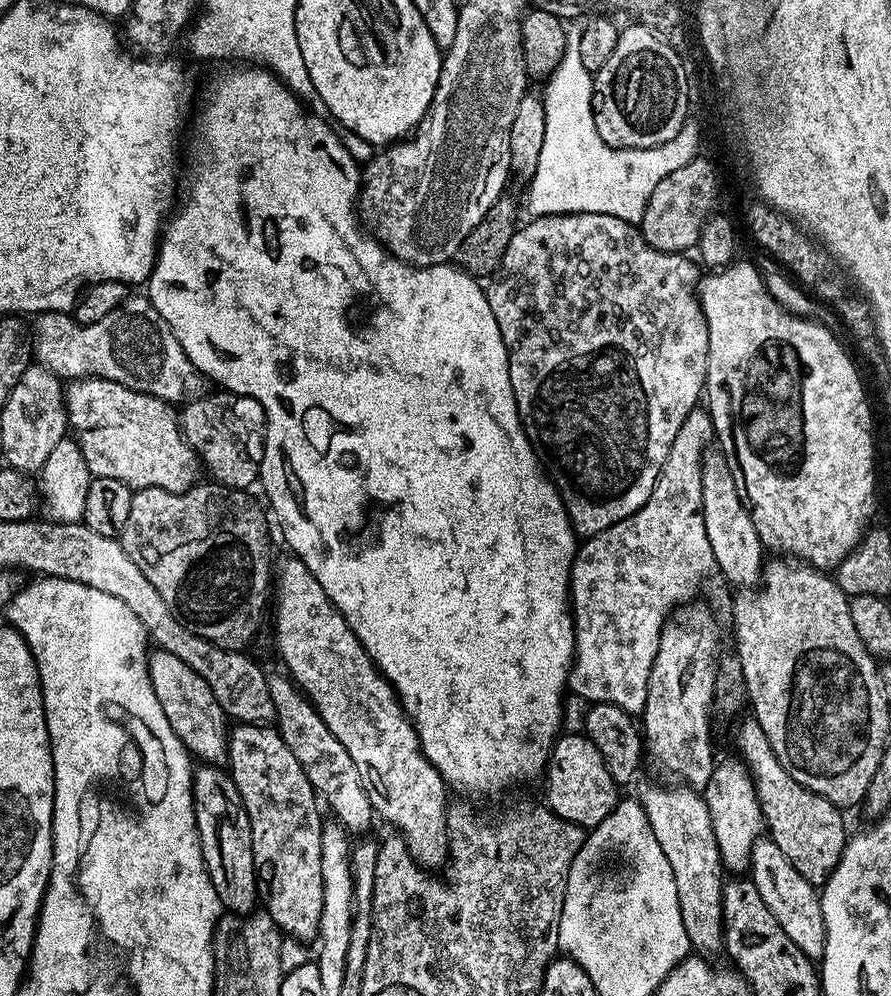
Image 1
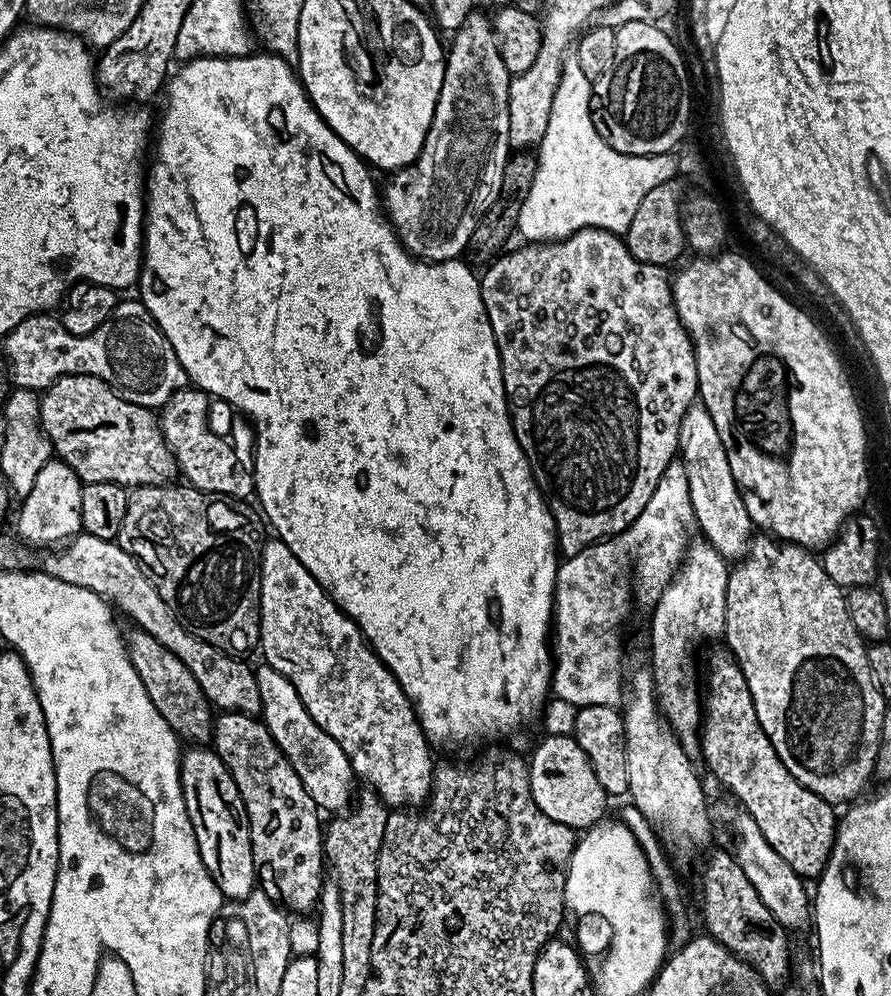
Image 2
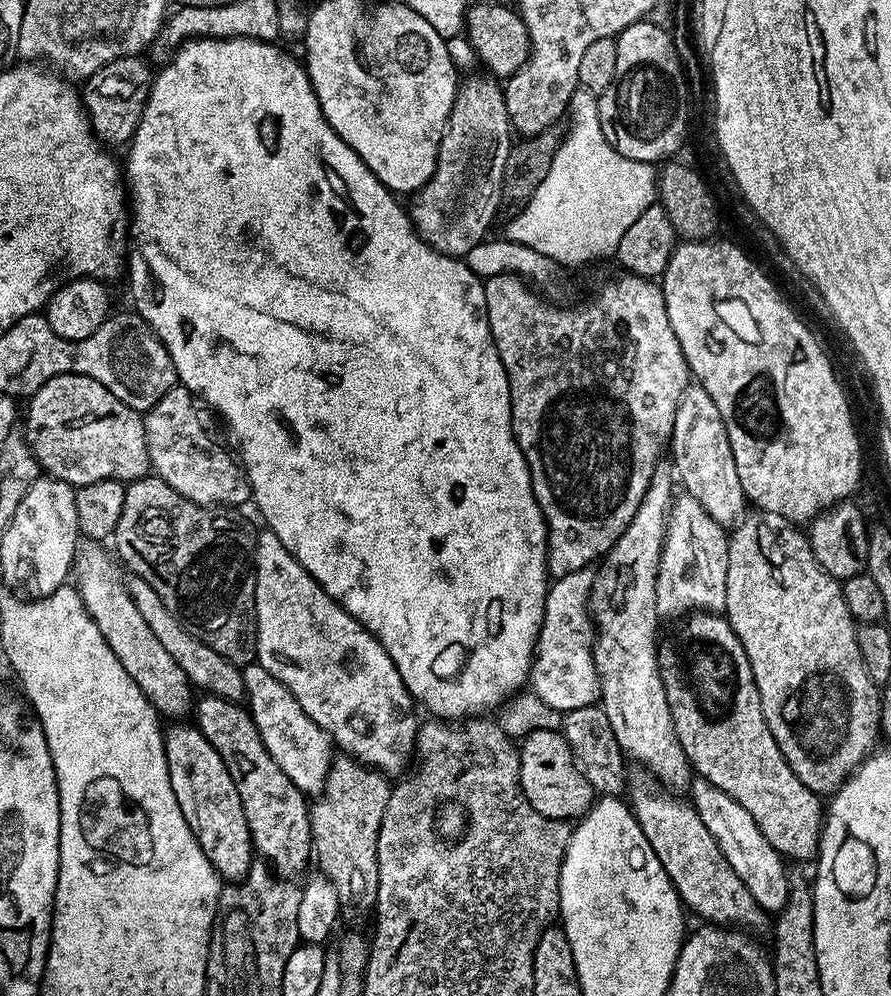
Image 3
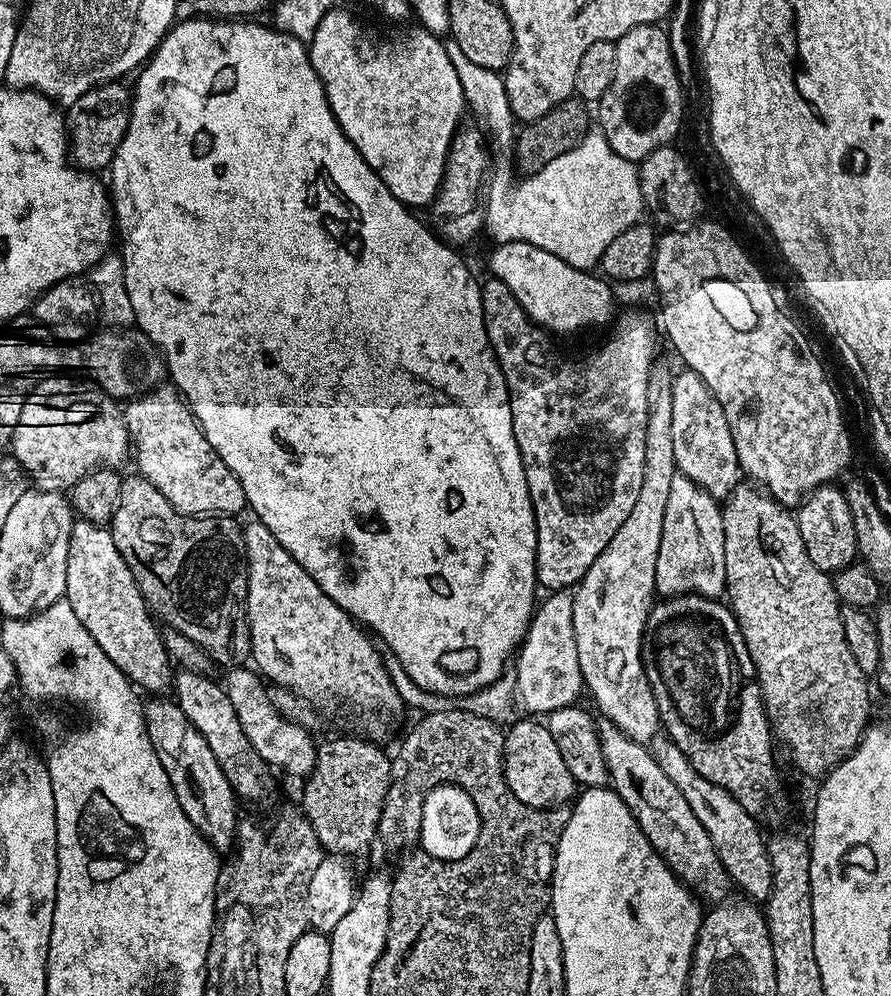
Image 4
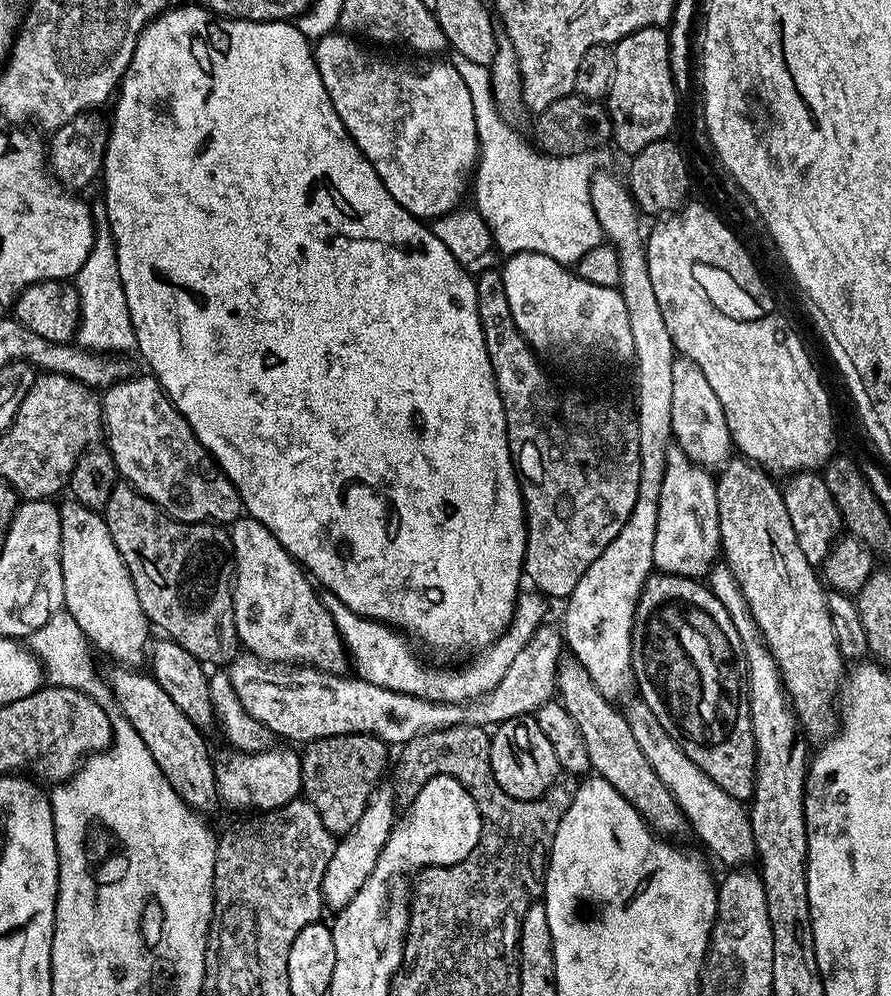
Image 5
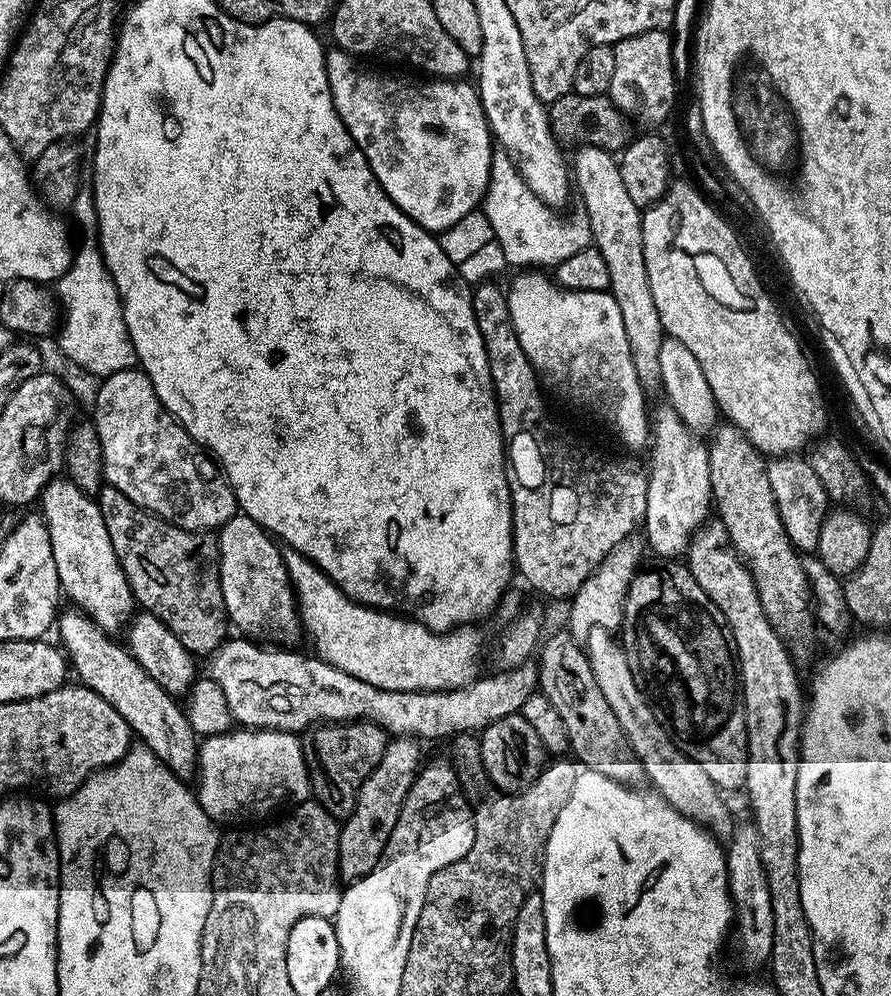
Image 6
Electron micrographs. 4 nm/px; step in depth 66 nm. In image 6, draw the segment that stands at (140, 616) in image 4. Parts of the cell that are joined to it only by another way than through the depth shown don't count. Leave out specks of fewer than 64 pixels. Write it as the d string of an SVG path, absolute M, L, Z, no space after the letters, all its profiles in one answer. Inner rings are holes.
M54 478L40 493L38 508L44 517L45 524L48 525L50 546L54 550L54 566L58 570L63 595L67 599L69 596L76 603L73 605L79 611L85 612L102 631L116 634L120 627L121 631L133 615L134 597L132 587L128 585L126 574L118 562L118 554L114 554L114 546L110 546L110 534L106 534L106 522L102 522L99 503L82 490L78 490L78 486L74 486L72 480Z

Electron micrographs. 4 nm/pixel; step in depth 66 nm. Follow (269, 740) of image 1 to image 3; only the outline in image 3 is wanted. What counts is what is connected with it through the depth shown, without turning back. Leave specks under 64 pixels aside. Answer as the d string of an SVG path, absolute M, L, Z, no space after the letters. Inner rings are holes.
M207 694L201 695L194 704L194 719L195 727L199 728L200 733L208 739L210 746L214 746L214 750L218 750L218 754L222 758L222 762L226 766L226 770L230 774L230 778L234 778L234 786L238 790L238 798L242 798L242 806L244 807L244 813L246 814L246 822L248 823L248 829L252 835L252 847L255 855L259 857L261 861L267 862L272 871L279 874L284 878L296 878L296 875L307 866L308 860L310 864L310 857L313 855L312 851L312 831L310 830L310 818L308 817L310 811L309 801L306 799L304 793L298 791L294 786L294 782L290 782L290 778L286 778L286 774L282 774L282 770L278 770L278 762L274 762L274 758L270 758L270 754L266 750L266 746L262 742L262 738L258 734L258 728L254 726L252 721L252 715L249 714L247 707L243 703L233 702L230 700L224 700L221 696L210 696Z

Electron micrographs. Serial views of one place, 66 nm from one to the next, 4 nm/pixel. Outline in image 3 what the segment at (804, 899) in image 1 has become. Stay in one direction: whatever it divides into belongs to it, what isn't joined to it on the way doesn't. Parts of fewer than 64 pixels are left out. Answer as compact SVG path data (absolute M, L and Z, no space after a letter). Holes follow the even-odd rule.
M699 778L691 781L691 792L692 807L702 818L706 830L710 830L710 834L714 834L714 842L718 842L718 846L722 850L726 862L730 862L734 874L738 874L738 878L742 878L742 882L746 882L746 890L750 890L750 894L754 894L760 908L769 914L778 914L788 901L790 872L784 869L785 857L781 856L778 850L774 850L774 846L770 846L770 842L766 842L766 838L762 834L762 830L758 830L754 818L750 818L750 814L746 814L744 807L738 802L734 802L734 798L730 798L730 794L722 794L722 790L718 790L718 786Z

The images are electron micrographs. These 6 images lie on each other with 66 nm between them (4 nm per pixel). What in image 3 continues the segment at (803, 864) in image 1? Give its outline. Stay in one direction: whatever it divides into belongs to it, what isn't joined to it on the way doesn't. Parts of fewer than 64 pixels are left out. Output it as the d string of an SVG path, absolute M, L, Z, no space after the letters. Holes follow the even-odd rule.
M695 611L685 615L677 624L680 625L665 640L663 637L659 641L656 662L660 667L674 730L691 771L741 804L746 814L754 818L758 830L762 830L766 842L770 842L770 846L774 846L781 856L789 861L815 861L820 851L825 805L821 797L808 789L794 770L790 770L782 750L778 750L778 742L774 742L770 726L766 726L766 714L762 714L762 698L754 682L754 670L750 670L750 658L746 658L746 650L742 642L738 642L738 634L734 634L723 615L715 612Z

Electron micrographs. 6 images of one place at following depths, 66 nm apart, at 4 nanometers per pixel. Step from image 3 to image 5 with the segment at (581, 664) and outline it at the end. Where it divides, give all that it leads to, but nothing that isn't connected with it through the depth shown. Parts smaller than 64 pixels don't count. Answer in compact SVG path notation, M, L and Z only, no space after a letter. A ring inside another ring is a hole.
M548 627L539 628L530 642L514 654L510 670L506 670L495 690L479 700L463 704L414 698L359 678L351 680L352 676L348 674L321 672L318 668L269 666L251 654L237 655L227 669L228 681L234 686L244 709L265 724L273 737L285 736L288 740L307 742L338 734L365 732L377 736L389 746L403 746L422 734L450 726L477 724L487 729L515 716L536 713L557 695L556 672L562 659L562 632L559 627Z

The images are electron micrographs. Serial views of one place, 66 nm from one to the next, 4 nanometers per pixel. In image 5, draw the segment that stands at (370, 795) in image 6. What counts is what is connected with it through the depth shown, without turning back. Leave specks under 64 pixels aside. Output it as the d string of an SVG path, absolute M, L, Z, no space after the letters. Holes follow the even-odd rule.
M388 782L381 783L372 791L366 810L362 818L358 820L358 826L354 826L354 830L347 832L337 843L334 854L326 866L326 874L322 878L322 890L320 891L329 909L345 908L354 898L354 894L362 890L362 882L370 878L380 857L380 850L387 842L389 834L392 833L394 827L392 810L396 810L397 806L393 785Z

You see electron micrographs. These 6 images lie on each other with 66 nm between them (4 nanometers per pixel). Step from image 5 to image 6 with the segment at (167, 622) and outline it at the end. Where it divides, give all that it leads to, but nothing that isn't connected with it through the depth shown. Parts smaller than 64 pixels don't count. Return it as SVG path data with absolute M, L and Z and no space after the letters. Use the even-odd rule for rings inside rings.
M101 488L98 503L102 510L102 522L106 522L106 534L110 534L110 546L114 546L114 554L118 554L118 562L126 574L128 585L132 587L135 603L151 616L158 617L193 657L207 657L215 652L230 636L230 621L224 608L220 581L219 539L211 531L191 532L161 520L153 512L130 502L130 498L117 488Z

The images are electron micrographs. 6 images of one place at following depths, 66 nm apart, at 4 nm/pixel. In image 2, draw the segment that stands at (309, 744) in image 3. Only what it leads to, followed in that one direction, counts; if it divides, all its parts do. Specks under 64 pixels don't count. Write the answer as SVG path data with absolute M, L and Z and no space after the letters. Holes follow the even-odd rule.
M263 662L257 663L254 671L260 695L259 715L290 766L294 766L294 774L302 778L306 794L314 798L317 809L347 809L354 796L354 773L342 746L338 746L338 742L334 742L334 738L330 738L330 734L326 734L326 730L322 730L314 718L310 718L306 706L302 706L302 698L298 698L298 690L294 690L294 682L290 682L286 674L278 674L278 670Z

